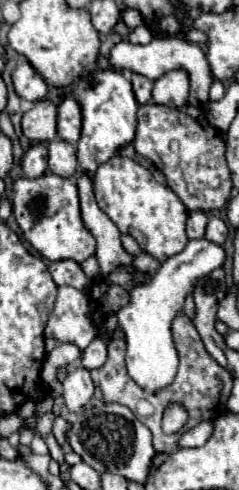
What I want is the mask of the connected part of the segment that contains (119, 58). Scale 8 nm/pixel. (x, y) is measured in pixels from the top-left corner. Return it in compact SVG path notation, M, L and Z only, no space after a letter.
M154 38L148 44L132 44L128 40L122 40L120 44L116 44L110 50L110 64L114 70L130 70L134 74L142 74L150 80L158 80L162 78L166 72L176 70L176 68L184 68L190 74L190 92L188 103L192 106L204 106L208 102L208 90L210 84L214 82L210 68L208 68L208 60L204 50L198 44L190 44L184 38Z

